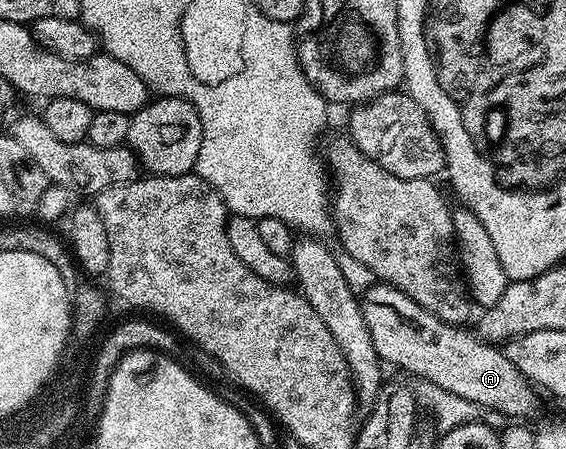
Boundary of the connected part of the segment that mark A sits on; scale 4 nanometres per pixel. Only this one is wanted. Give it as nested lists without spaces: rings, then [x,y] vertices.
[[[375,282],[370,288],[365,289],[360,301],[367,330],[371,332],[371,342],[375,342],[375,350],[386,365],[394,364],[405,372],[421,376],[417,378],[422,381],[439,386],[451,394],[459,394],[459,398],[467,398],[467,402],[487,406],[506,418],[536,414],[538,389],[529,383],[529,379],[518,370],[515,362],[505,357],[504,351],[498,345],[488,344],[468,327],[448,324],[435,318],[435,314],[423,310],[419,302],[407,298],[407,294],[389,284]]]

